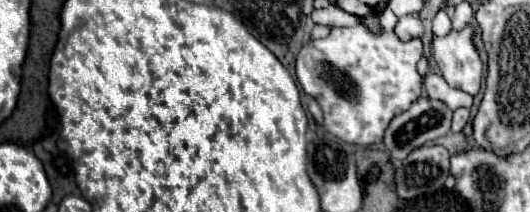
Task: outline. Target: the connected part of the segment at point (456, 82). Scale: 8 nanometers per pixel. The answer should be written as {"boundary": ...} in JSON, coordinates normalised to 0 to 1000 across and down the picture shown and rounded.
{"boundary":[[[879,118],[872,146],[849,146],[842,175],[819,175],[819,278],[834,335],[834,363],[849,410],[898,448],[909,392],[909,288],[891,212],[891,127]]]}

